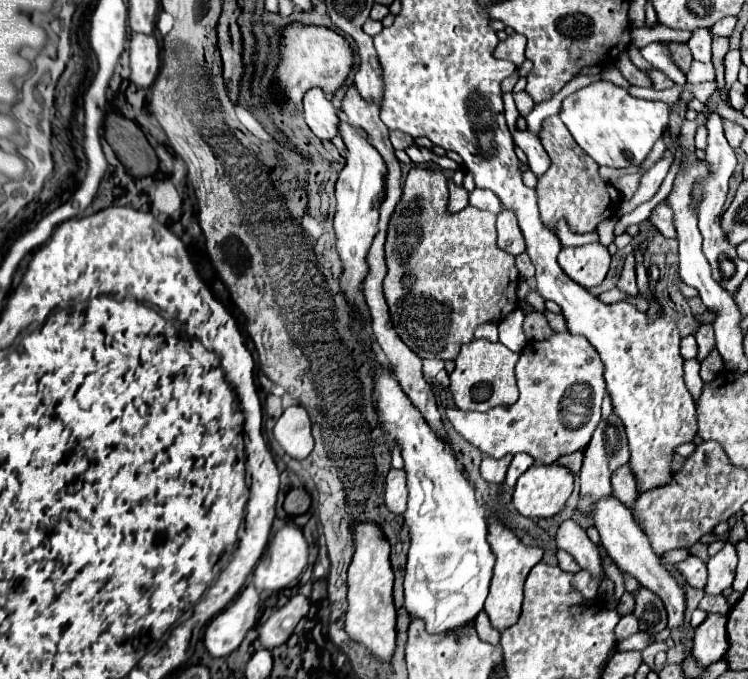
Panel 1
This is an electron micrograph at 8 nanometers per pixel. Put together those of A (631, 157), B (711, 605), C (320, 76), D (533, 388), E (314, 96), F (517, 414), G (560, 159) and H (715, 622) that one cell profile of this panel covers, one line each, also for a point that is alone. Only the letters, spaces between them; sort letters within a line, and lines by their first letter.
A
B
C
D F
E
G
H

